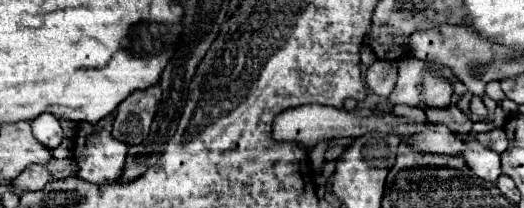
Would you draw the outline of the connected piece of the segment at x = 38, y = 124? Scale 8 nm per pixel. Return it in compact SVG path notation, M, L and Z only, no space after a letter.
M42 112L38 118L34 118L32 122L32 132L36 136L38 142L42 142L44 146L48 148L56 148L60 142L62 142L62 128L60 128L60 122L54 114L48 114L48 112Z

